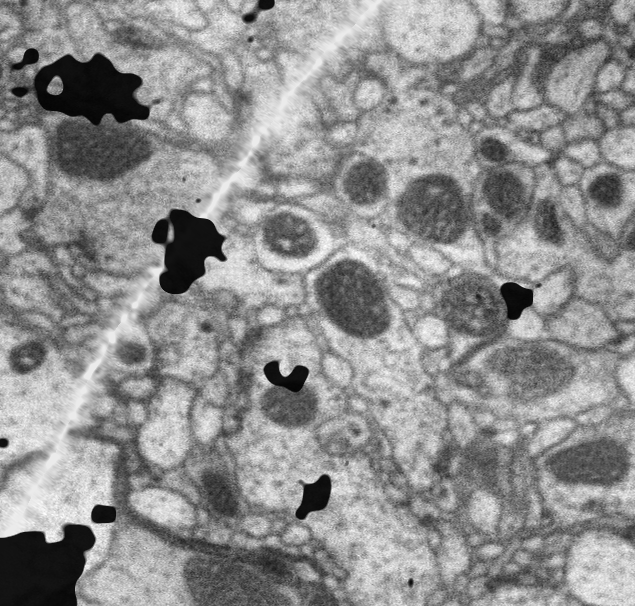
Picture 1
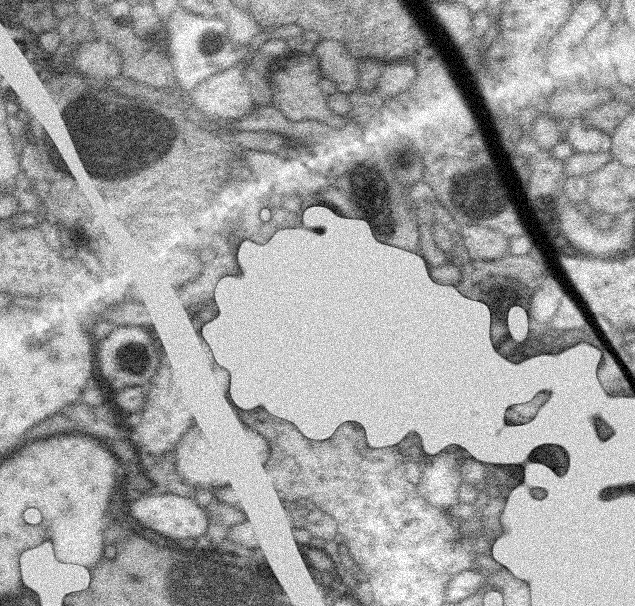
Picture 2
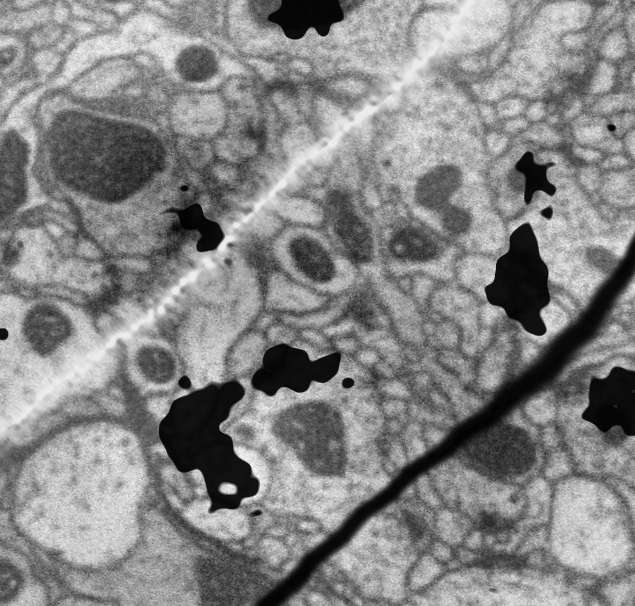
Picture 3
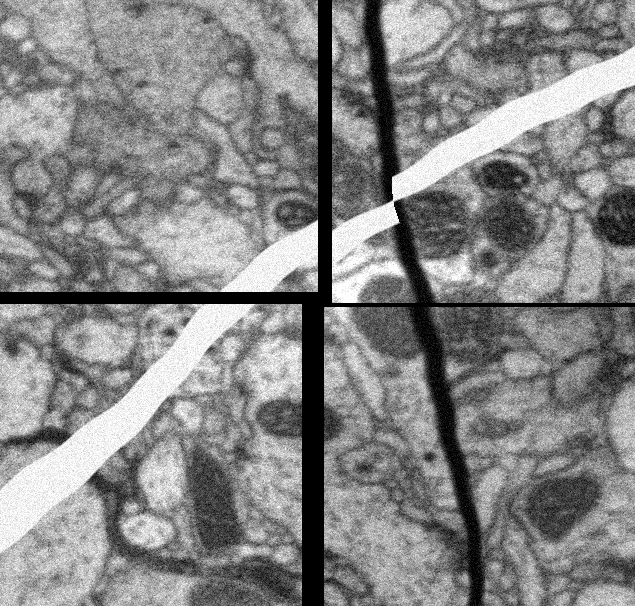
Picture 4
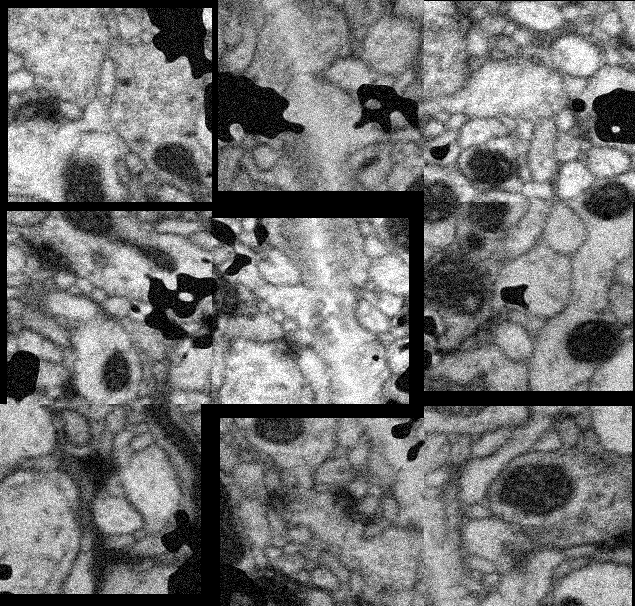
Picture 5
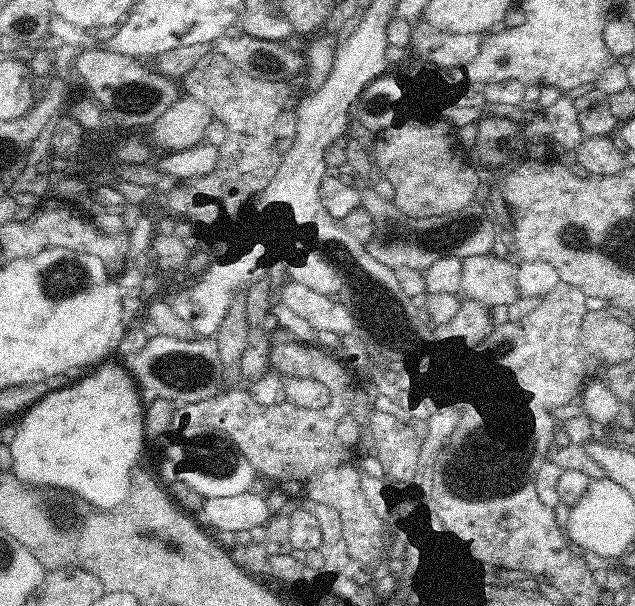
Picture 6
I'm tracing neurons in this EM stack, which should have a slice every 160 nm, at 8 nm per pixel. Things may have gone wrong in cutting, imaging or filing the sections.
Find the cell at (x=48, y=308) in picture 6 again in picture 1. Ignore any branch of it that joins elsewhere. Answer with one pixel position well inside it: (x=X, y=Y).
(x=6, y=386)

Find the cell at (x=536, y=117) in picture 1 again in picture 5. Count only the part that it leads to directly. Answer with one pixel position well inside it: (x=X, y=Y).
(x=474, y=132)

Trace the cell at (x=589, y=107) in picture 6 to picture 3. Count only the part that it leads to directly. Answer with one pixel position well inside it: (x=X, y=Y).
(x=592, y=131)

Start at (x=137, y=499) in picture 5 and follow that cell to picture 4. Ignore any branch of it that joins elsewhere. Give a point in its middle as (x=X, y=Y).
(x=162, y=476)

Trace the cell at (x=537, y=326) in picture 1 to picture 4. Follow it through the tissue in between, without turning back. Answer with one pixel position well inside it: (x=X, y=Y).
(x=524, y=365)

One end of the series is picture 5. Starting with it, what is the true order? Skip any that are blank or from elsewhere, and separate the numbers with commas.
5, 4, 1, 2, 3, 6

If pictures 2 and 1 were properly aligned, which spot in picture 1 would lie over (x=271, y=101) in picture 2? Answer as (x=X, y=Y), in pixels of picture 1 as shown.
(x=249, y=122)

